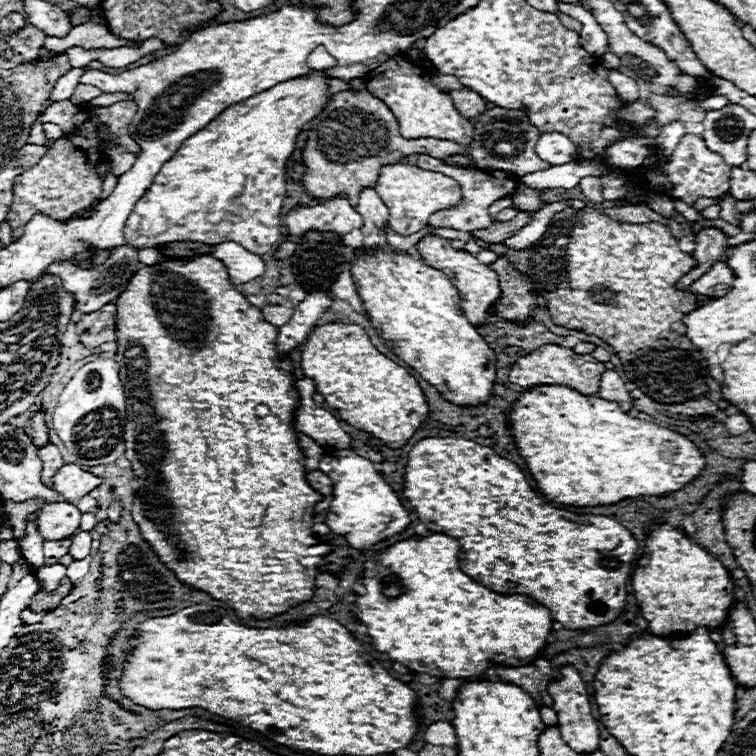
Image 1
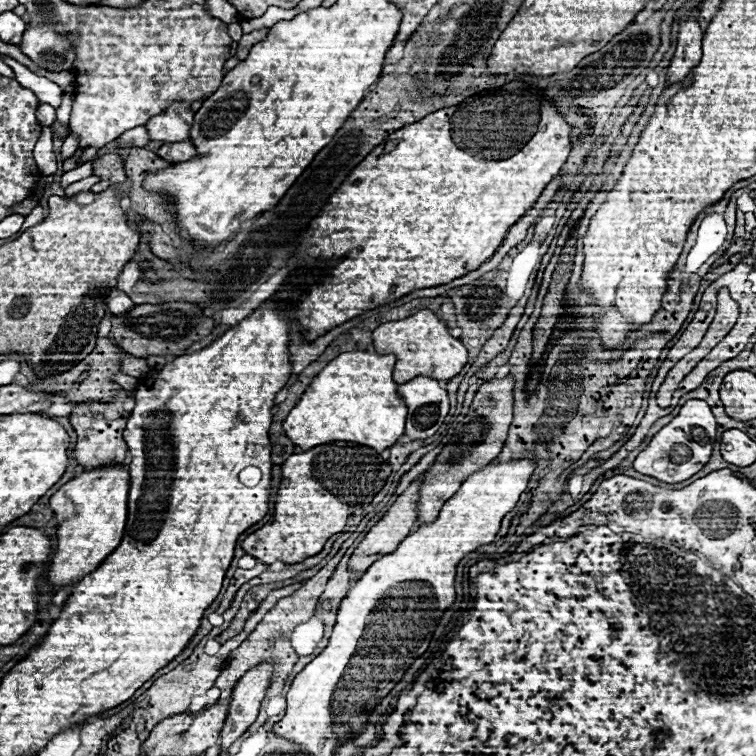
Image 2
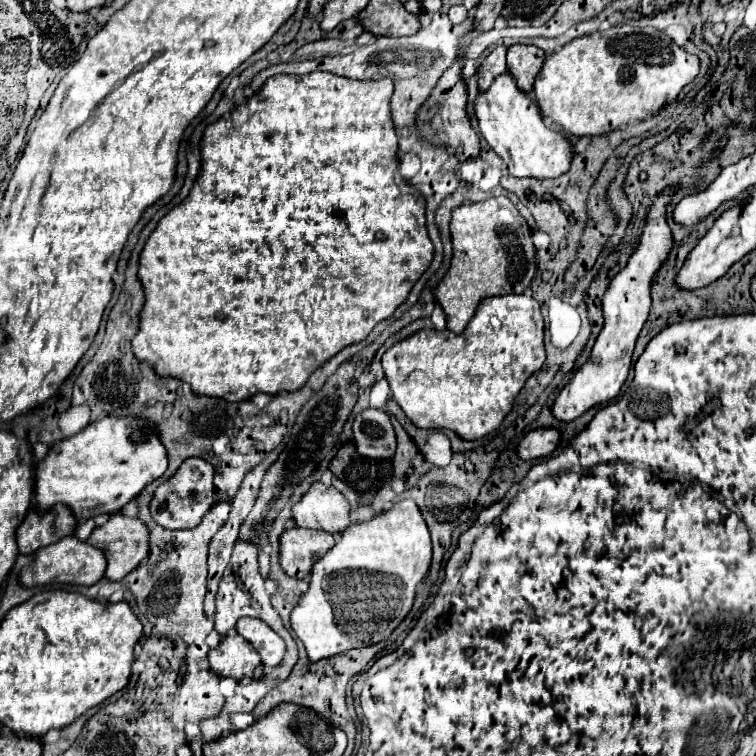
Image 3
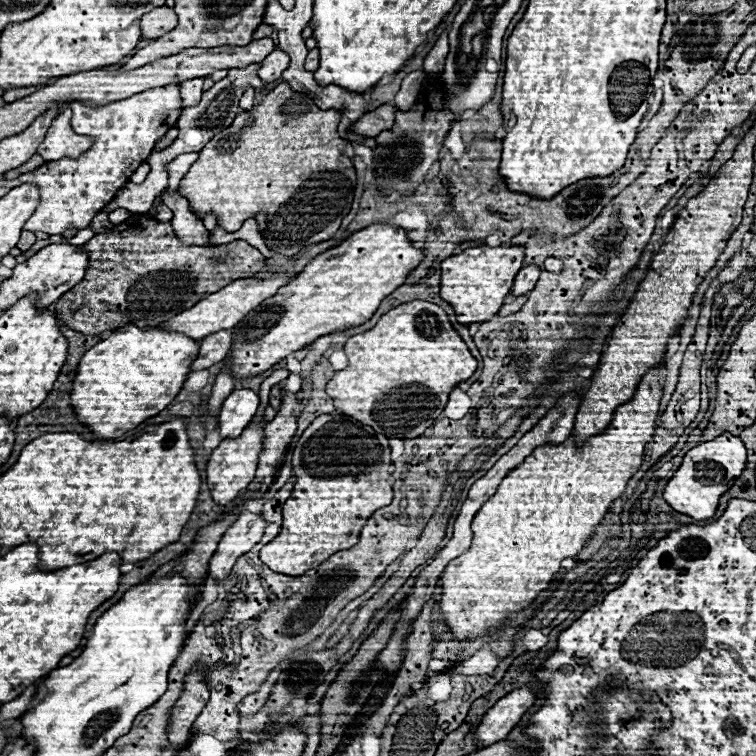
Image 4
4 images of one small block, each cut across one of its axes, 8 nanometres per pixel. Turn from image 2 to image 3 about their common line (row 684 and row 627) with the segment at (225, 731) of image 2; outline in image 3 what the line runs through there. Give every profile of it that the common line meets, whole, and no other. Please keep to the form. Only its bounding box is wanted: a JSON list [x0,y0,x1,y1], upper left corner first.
[236,618,284,668]

